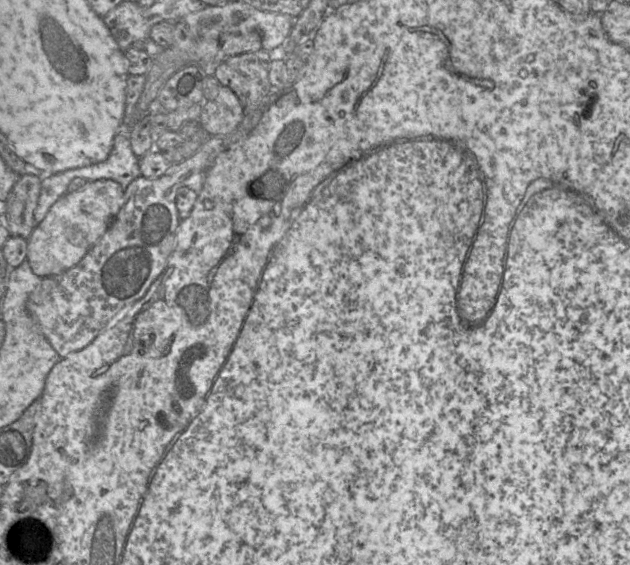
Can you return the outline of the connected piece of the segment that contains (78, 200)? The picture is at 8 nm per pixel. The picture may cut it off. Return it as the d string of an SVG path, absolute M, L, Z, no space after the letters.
M111 179L90 181L79 190L64 194L27 239L26 261L32 272L39 278L52 277L79 264L107 231L123 204L124 190Z

